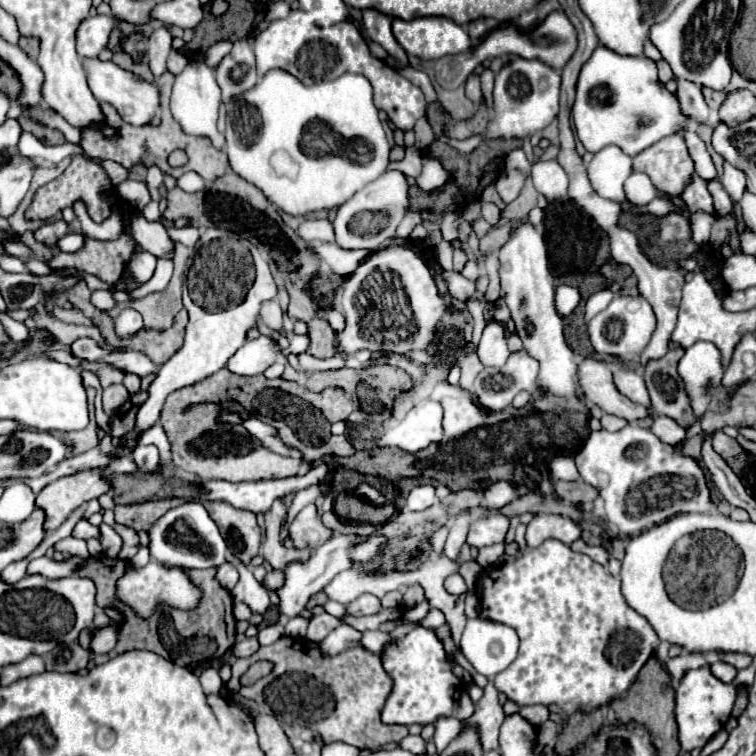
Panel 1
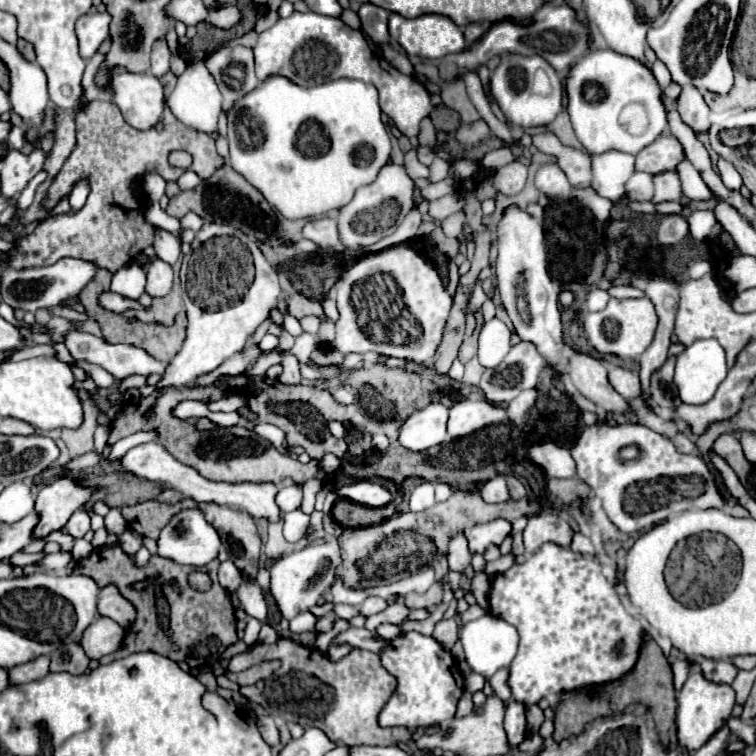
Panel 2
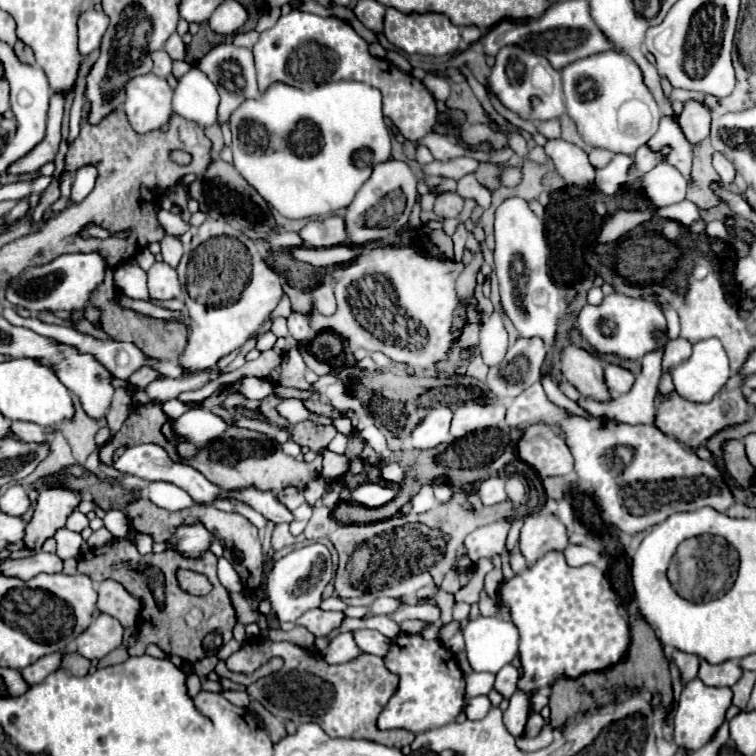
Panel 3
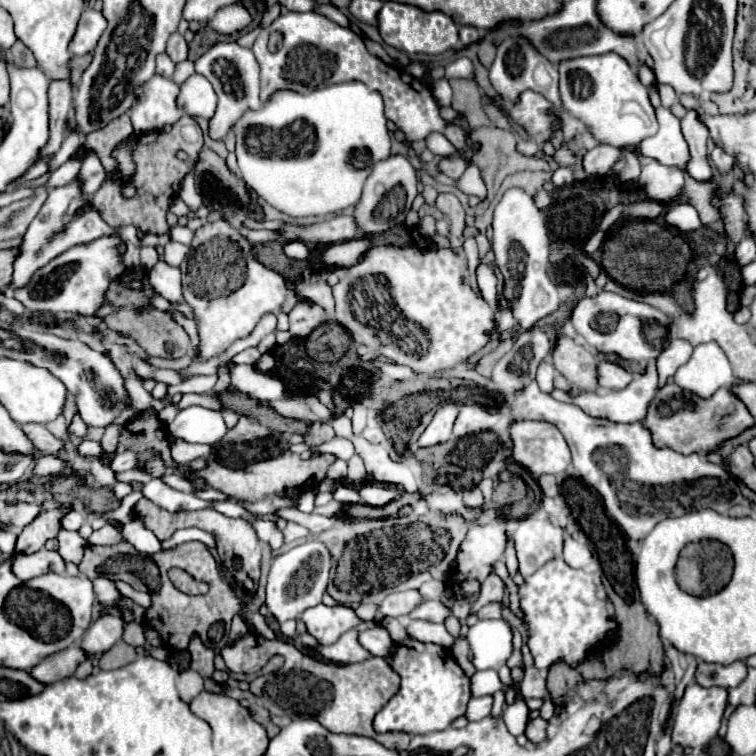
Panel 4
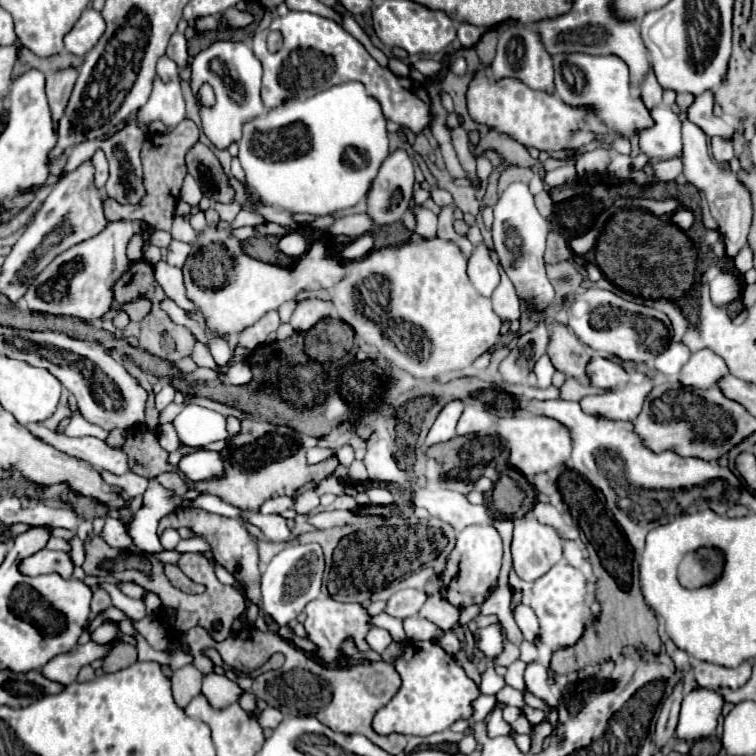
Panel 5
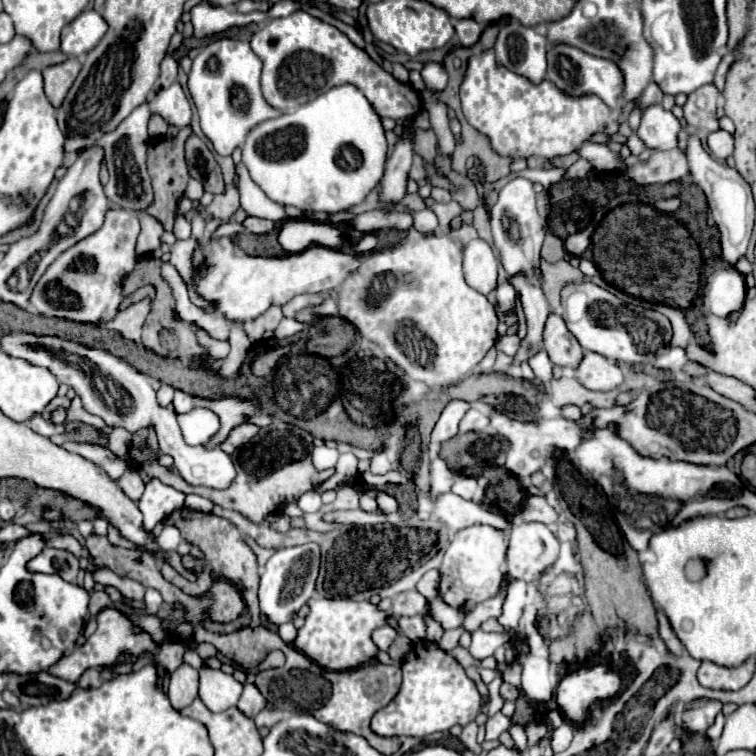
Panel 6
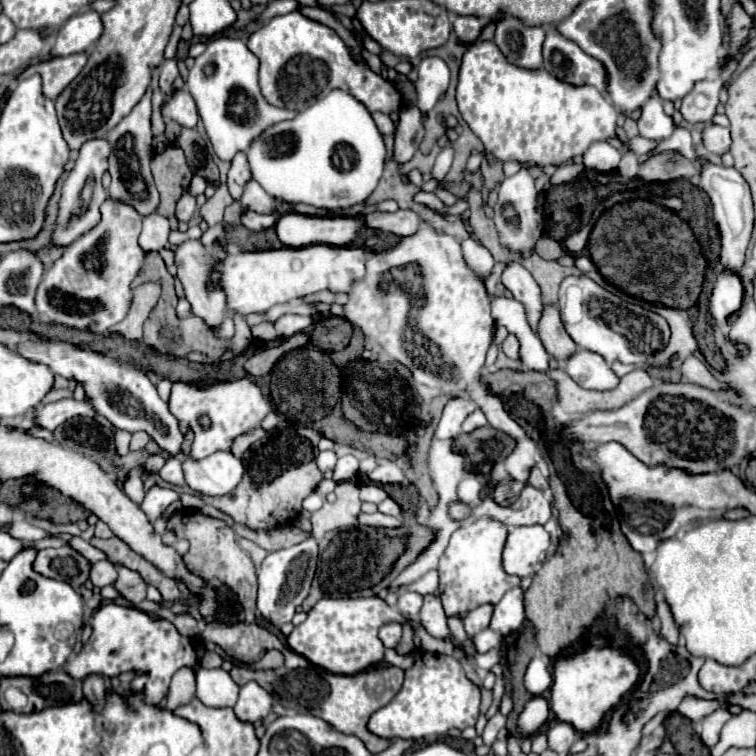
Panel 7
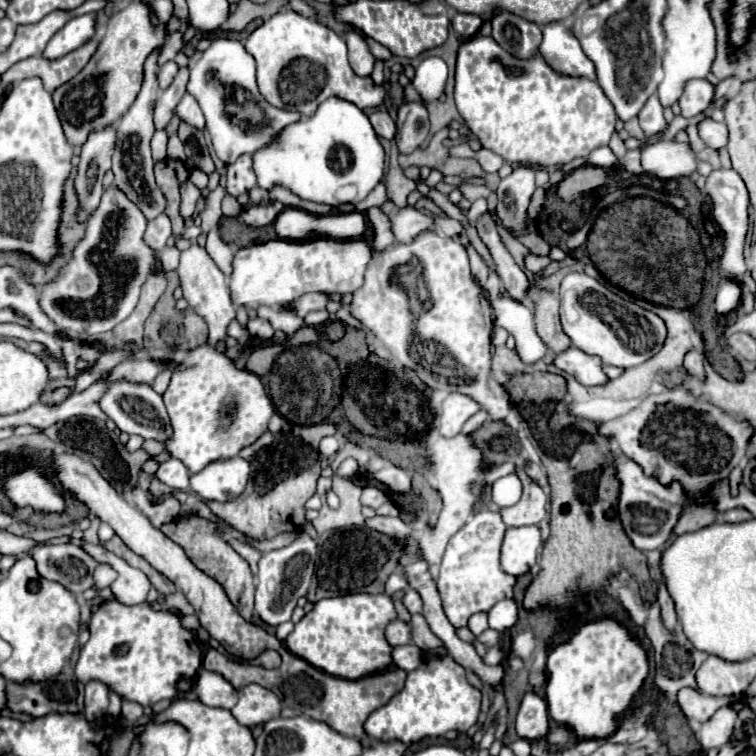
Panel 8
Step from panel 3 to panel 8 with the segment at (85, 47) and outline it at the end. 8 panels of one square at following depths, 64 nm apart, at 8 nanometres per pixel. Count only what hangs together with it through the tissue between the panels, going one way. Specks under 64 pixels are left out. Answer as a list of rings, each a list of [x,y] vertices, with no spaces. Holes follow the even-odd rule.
[[[84,14],[84,16],[72,16],[48,42],[44,56],[50,60],[62,58],[68,52],[84,46],[96,36],[96,14]]]

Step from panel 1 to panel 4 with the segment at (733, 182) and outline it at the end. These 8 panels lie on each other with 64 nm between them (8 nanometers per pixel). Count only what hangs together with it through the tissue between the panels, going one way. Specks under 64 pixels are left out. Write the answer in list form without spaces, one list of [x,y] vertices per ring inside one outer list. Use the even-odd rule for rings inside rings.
[[[714,148],[714,152],[712,152],[712,166],[714,166],[722,176],[726,176],[726,174],[730,174],[730,170],[732,170],[732,166],[734,166],[734,158],[728,156],[722,148]]]

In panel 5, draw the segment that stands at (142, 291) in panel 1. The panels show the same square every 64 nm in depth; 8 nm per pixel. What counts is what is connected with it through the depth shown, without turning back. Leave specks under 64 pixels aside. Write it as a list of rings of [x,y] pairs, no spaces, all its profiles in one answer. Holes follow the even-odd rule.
[[[160,260],[158,264],[154,264],[154,278],[160,284],[160,288],[164,290],[164,294],[170,300],[174,300],[182,310],[186,310],[186,312],[196,310],[196,306],[184,294],[184,280],[182,280],[180,268],[174,268],[174,266],[166,264],[164,260]]]

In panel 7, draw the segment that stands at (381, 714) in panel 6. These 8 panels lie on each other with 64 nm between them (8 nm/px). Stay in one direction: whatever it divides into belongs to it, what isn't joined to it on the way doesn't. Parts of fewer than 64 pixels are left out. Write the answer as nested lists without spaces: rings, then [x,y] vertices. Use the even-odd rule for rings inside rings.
[[[414,650],[412,656],[414,656],[414,664],[406,670],[402,690],[392,698],[392,702],[388,706],[384,706],[372,714],[372,718],[368,722],[368,730],[380,738],[420,740],[426,736],[446,734],[450,728],[464,730],[468,726],[474,726],[476,718],[480,714],[480,688],[474,686],[466,678],[462,662],[456,660],[454,656],[444,656],[444,654],[434,654],[434,652],[424,652],[424,650]]]

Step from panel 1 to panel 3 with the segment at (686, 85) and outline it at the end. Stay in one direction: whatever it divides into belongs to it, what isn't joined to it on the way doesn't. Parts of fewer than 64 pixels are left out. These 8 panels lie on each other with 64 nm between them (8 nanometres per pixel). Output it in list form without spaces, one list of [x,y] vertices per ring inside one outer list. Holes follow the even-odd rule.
[[[688,100],[684,102],[684,110],[678,116],[678,124],[688,142],[698,144],[710,132],[710,110],[698,100]]]

